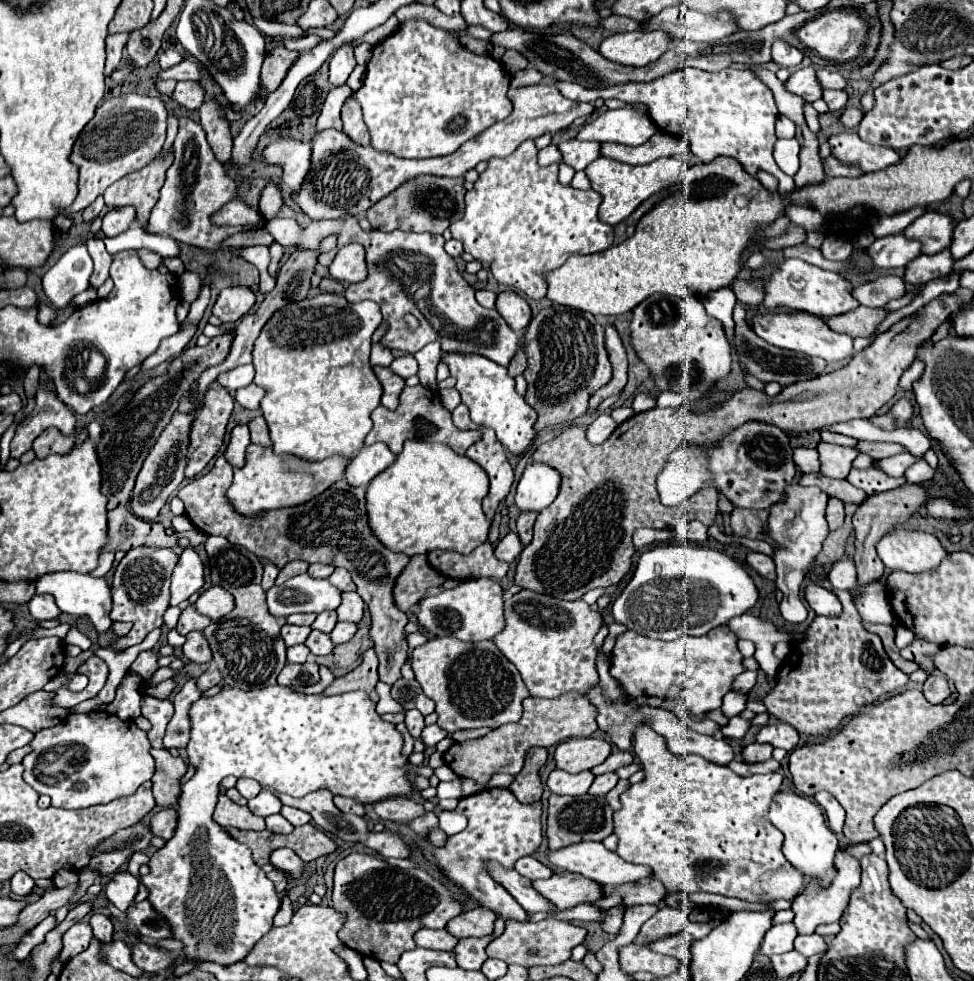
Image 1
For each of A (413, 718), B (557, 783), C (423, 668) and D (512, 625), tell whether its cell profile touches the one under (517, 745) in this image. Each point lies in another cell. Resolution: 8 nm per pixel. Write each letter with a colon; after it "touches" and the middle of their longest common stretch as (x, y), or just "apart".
A: apart
B: apart
C: touches (516, 720)
D: touches (558, 696)

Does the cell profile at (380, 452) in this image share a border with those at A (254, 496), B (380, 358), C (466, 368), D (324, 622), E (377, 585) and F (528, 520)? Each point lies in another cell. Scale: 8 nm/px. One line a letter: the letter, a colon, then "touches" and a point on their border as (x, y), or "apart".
A: touches (346, 466)
B: apart
C: apart
D: apart
E: touches (354, 486)
F: apart

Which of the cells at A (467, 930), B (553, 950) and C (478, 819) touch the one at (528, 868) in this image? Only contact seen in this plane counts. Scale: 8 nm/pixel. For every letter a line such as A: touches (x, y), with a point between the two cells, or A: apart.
A: apart
B: apart
C: touches (519, 858)

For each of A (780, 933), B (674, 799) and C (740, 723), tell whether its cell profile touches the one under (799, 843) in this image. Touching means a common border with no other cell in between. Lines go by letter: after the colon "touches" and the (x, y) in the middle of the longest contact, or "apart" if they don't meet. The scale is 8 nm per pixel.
A: apart
B: touches (782, 834)
C: apart

